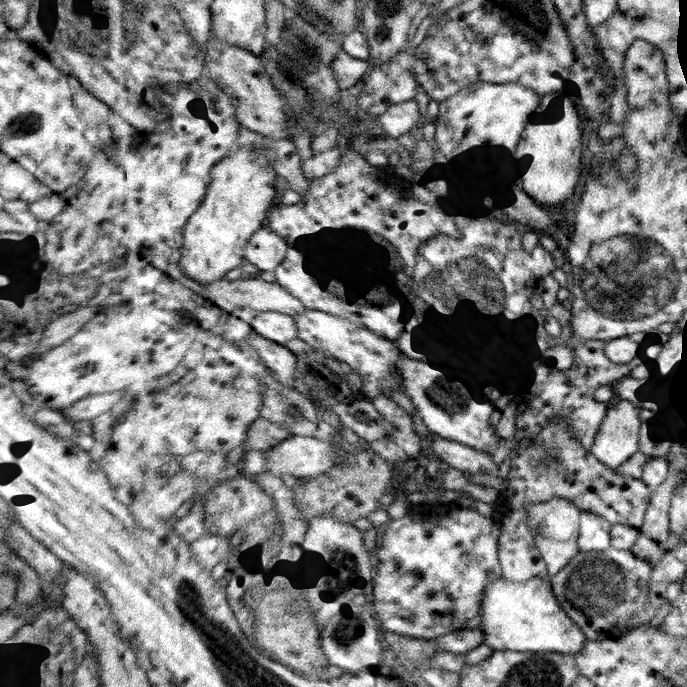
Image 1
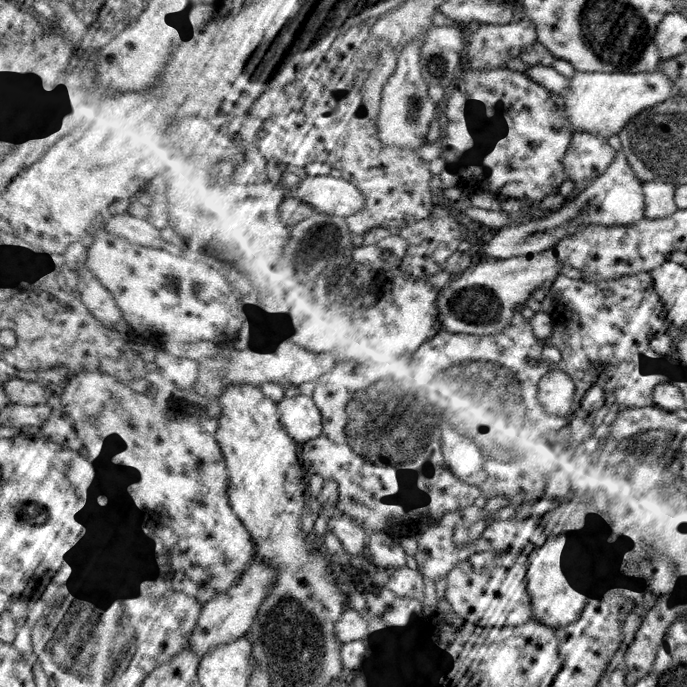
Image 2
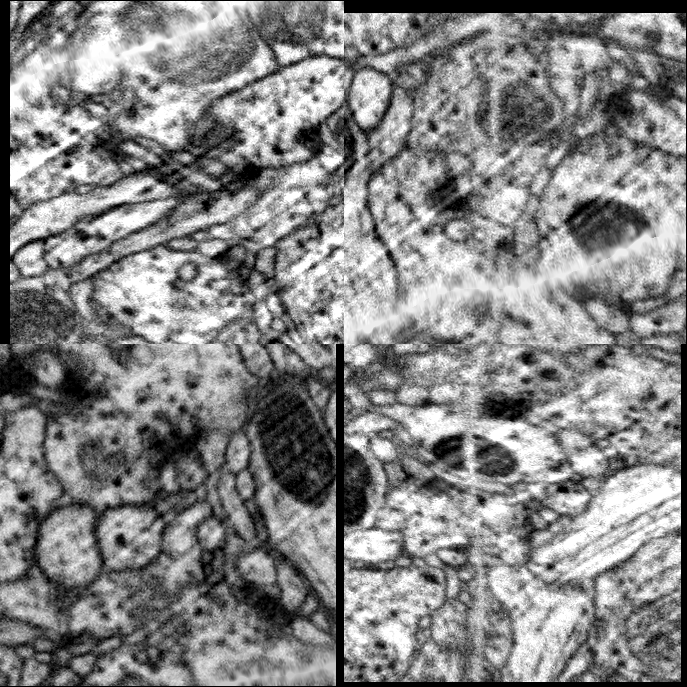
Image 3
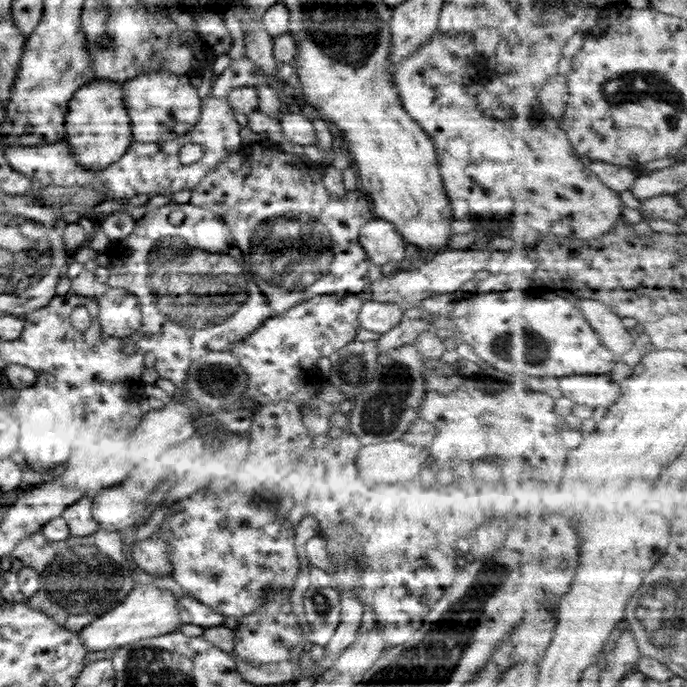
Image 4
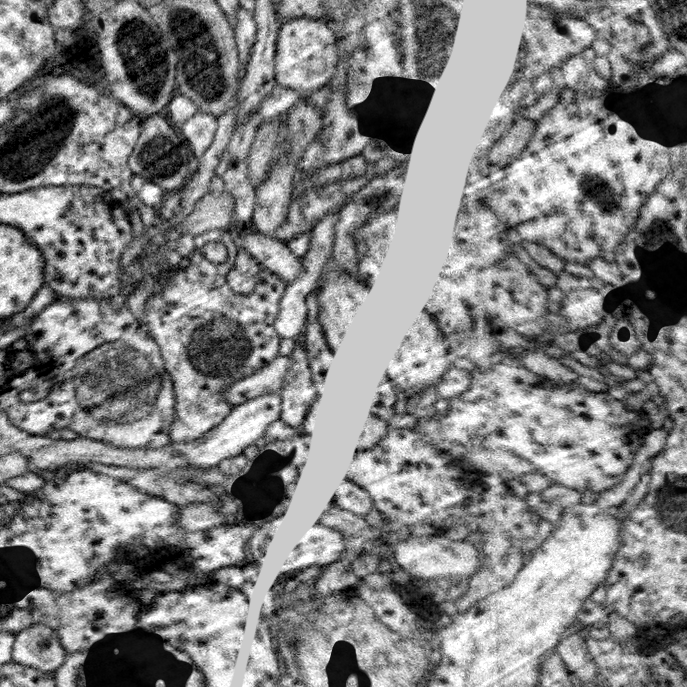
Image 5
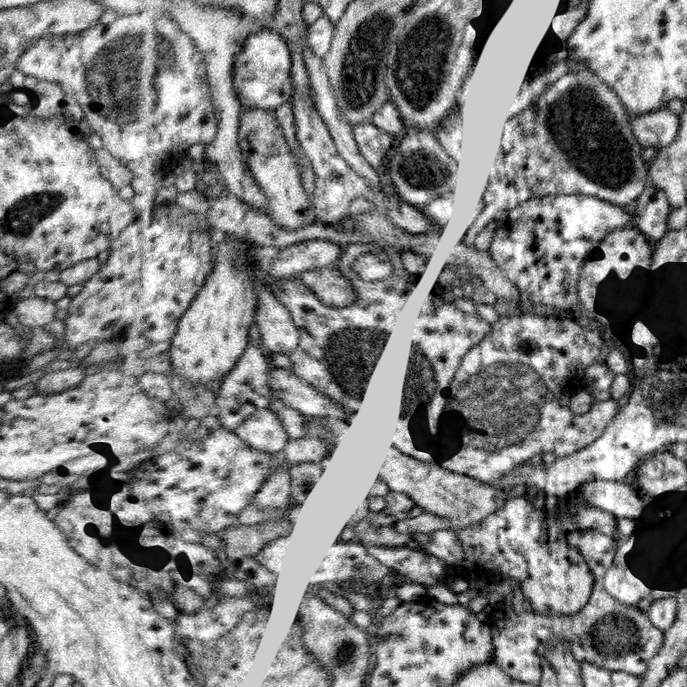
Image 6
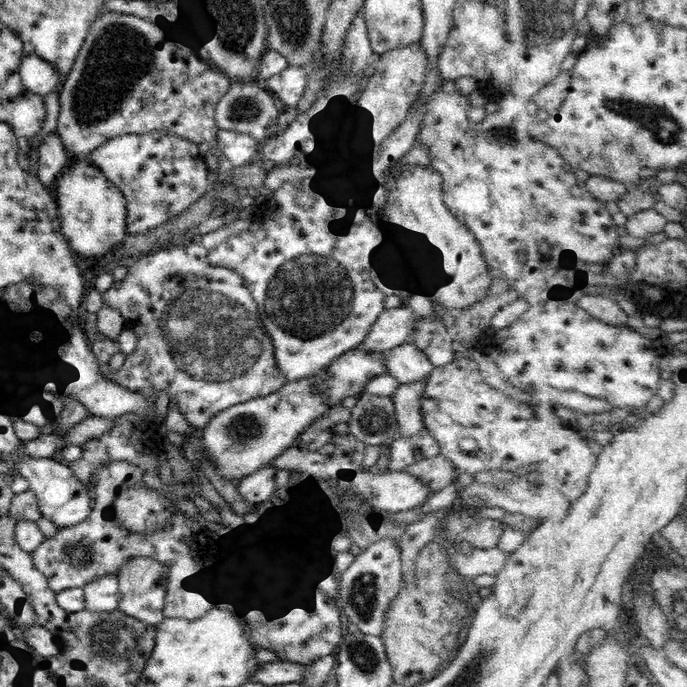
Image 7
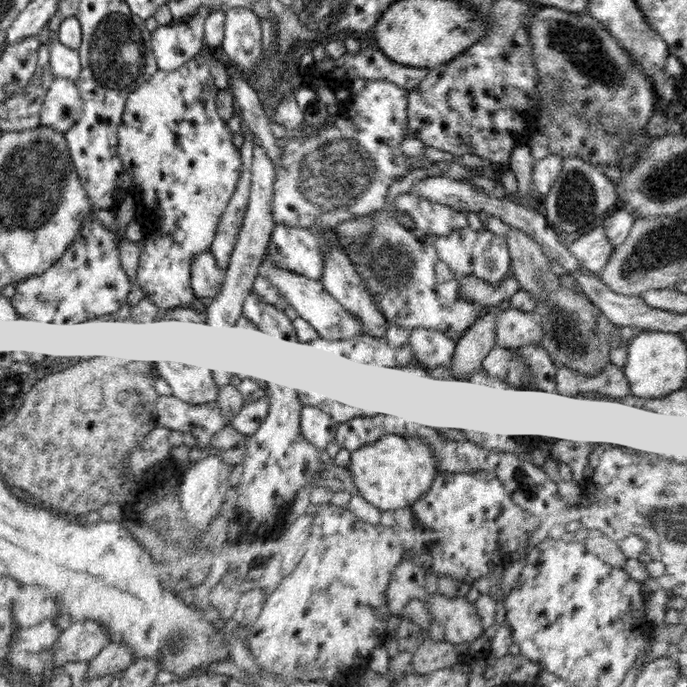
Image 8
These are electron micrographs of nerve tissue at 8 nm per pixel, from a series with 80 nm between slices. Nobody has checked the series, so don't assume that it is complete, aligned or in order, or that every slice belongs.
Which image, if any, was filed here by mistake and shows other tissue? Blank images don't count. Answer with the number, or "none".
none

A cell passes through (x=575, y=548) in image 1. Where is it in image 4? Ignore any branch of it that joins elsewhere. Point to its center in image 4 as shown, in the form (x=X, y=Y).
(x=117, y=510)

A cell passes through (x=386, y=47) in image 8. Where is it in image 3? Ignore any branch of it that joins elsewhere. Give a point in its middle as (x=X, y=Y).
(x=66, y=551)

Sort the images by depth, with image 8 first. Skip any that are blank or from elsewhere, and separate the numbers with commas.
8, 5, 6, 7, 1, 2, 4, 3

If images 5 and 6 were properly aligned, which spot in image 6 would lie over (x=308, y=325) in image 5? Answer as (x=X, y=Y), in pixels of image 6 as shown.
(x=257, y=336)

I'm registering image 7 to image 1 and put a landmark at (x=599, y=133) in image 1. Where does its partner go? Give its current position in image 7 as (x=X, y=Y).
(x=45, y=196)

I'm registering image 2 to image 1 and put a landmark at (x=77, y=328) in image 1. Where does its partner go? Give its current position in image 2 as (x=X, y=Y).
(x=118, y=314)

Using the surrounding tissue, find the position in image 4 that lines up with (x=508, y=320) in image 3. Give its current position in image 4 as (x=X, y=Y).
(x=531, y=190)

